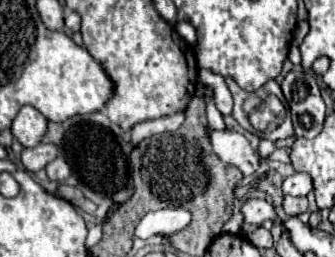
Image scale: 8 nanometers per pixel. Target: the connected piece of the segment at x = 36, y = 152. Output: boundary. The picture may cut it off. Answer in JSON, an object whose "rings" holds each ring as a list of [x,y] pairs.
{"rings":[[[38,143],[36,147],[30,147],[30,149],[24,149],[22,151],[22,165],[28,169],[28,171],[40,171],[44,169],[52,159],[58,157],[58,147],[56,145],[48,145],[48,143]]]}

